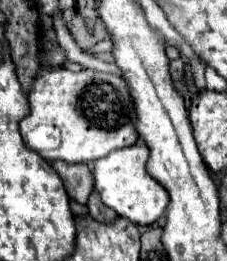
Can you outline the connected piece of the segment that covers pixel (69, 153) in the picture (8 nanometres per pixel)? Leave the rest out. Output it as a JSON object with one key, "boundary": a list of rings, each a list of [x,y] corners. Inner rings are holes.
{"boundary":[[[52,67],[44,69],[28,91],[30,113],[20,121],[22,139],[46,161],[90,163],[114,149],[134,145],[136,113],[126,83],[118,75],[82,69],[78,73]]]}

